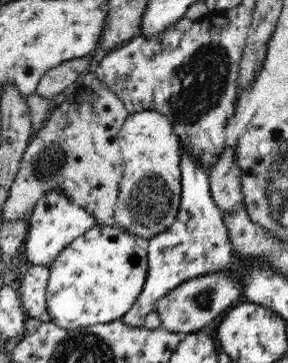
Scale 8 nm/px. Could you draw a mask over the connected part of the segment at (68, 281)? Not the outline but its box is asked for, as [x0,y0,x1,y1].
[45,225,147,330]

